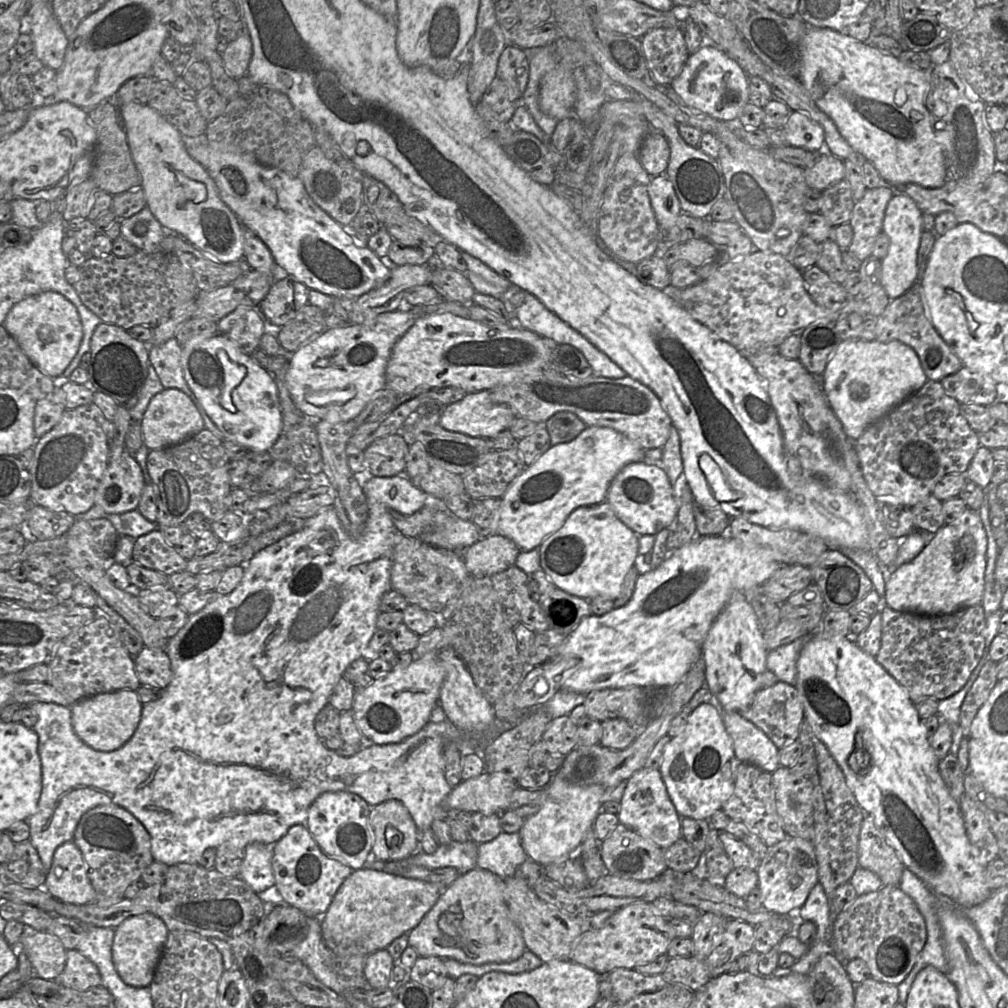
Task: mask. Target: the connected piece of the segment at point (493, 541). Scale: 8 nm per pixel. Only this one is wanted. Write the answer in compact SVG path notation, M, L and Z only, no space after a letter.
M500 533L492 534L460 551L470 576L484 577L514 565L520 548Z

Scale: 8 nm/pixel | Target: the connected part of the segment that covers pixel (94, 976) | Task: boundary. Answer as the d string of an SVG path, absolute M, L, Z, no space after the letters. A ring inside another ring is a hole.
M77 949L66 951L66 963L58 977L59 983L76 992L102 986L98 968Z

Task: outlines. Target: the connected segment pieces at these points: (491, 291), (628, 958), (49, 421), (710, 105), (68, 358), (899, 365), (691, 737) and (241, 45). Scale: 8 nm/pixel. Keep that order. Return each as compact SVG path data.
M461 251L468 272L466 276L476 292L502 299L502 296L512 294L515 287L502 275L498 274L474 256Z
M636 902L616 910L601 928L578 936L572 942L569 960L607 976L615 969L635 969L667 954L674 938L669 921L654 910L652 903Z
M56 387L43 399L37 400L34 412L34 433L42 437L56 426L65 412L65 398L60 387Z
M706 43L689 55L670 86L688 107L726 123L737 123L743 108L749 103L747 74L736 61Z
M46 291L23 299L8 312L3 326L29 360L45 375L58 378L77 354L83 326L77 308L63 295Z
M842 340L829 359L823 374L817 376L819 377L829 406L842 424L846 435L853 441L857 440L870 424L887 415L928 381L916 352L897 340Z
M703 703L693 710L684 730L665 745L659 772L680 817L706 820L732 795L740 763L720 712Z
M245 30L242 31L235 40L228 43L221 57L231 77L239 79L246 75L252 57L252 41L249 34Z

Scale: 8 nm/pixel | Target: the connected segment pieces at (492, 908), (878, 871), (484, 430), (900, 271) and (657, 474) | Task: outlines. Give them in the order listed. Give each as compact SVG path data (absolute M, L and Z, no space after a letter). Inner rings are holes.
M476 867L444 889L420 923L408 932L408 944L419 956L437 956L482 965L517 960L527 950L522 932L512 921L503 896L504 881Z
M865 815L858 843L858 867L875 873L884 886L899 886L905 866L885 841L874 819Z
M483 390L468 393L460 401L447 405L438 425L467 436L489 439L508 430L516 418L507 405L492 399L491 391Z
M895 192L885 209L882 232L889 238L889 248L881 260L880 284L891 300L903 295L917 282L917 254L923 232L922 213L913 199L898 192Z
M634 462L623 467L612 480L605 500L618 518L637 536L655 536L677 517L677 499L667 474L660 465Z

